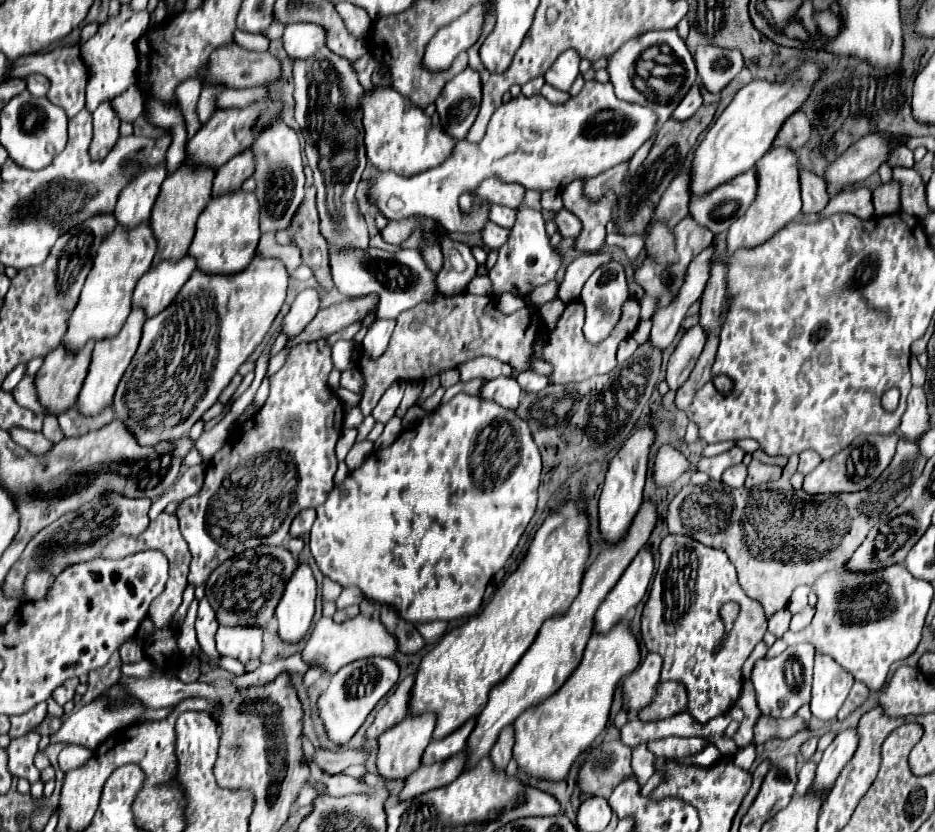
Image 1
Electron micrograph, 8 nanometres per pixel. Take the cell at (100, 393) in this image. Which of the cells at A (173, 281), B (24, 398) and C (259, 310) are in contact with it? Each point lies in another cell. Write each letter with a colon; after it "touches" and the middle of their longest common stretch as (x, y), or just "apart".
A: touches (142, 309)
B: apart
C: touches (130, 361)

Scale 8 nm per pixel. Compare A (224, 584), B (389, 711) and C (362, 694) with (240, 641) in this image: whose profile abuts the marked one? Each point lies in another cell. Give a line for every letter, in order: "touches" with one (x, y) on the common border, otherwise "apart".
A: touches (244, 624)
B: apart
C: apart

